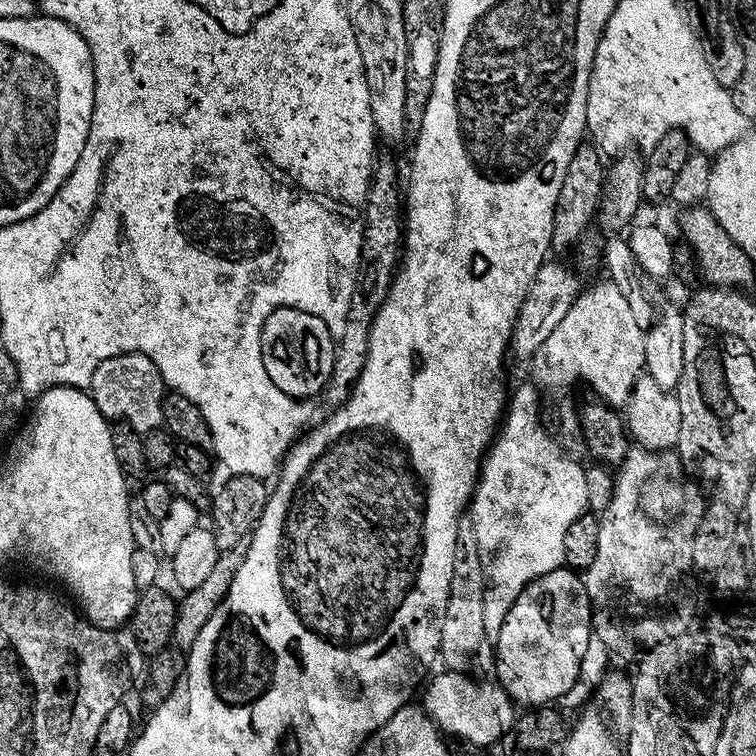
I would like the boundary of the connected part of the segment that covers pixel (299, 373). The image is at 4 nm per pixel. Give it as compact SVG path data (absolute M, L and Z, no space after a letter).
M276 308L266 318L261 334L262 362L278 389L297 400L316 398L324 387L329 387L332 367L335 364L334 332L328 329L329 321L323 316L303 312L301 308Z

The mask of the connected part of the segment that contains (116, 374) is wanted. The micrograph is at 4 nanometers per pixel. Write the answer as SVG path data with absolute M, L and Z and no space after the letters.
M127 352L102 362L92 375L90 395L105 420L120 420L116 422L123 422L137 434L145 434L163 425L166 385L158 366L154 366L146 354Z

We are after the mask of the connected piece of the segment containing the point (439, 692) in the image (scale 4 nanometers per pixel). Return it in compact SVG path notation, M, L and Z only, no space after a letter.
M441 671L429 682L422 701L424 712L431 717L432 723L441 733L448 735L449 732L468 744L477 744L480 748L486 747L487 744L495 745L518 719L517 705L508 695L508 691L496 682L475 684L477 681L471 675Z

